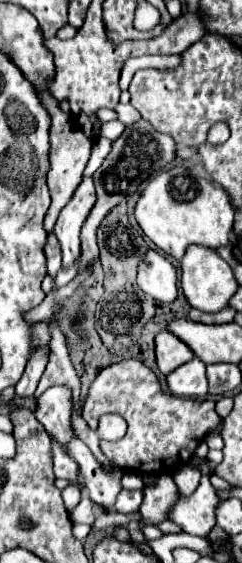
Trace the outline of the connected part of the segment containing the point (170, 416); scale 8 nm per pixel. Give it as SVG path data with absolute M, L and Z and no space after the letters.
M128 359L104 367L90 385L82 409L90 429L98 427L98 419L104 413L122 415L128 423L128 431L118 441L102 441L102 453L128 471L148 475L174 473L182 465L188 465L204 435L214 431L222 421L214 411L212 399L180 399L164 393L152 369L148 369L138 359Z

